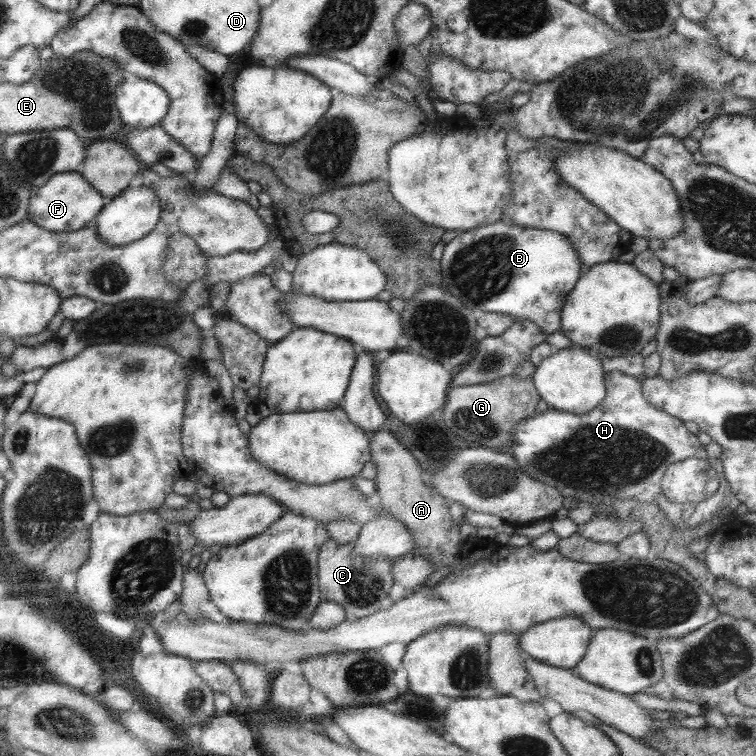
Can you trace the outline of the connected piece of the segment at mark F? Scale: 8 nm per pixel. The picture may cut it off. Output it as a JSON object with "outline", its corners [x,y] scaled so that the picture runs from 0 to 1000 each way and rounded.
{"outline":[[[104,228],[79,229],[69,233],[61,243],[38,250],[40,262],[36,291],[71,308],[98,307],[114,302],[138,275],[136,257],[116,242]]]}

